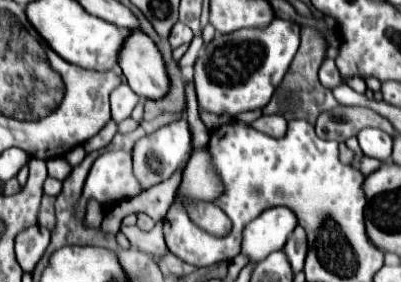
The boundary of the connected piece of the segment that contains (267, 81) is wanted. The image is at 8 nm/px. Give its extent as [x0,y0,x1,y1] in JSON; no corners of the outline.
[193,19,299,115]

